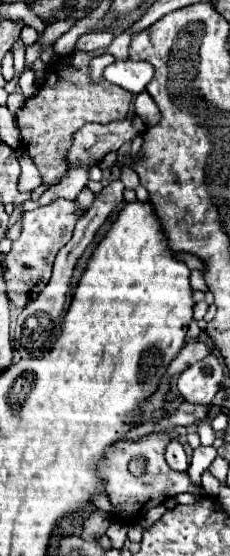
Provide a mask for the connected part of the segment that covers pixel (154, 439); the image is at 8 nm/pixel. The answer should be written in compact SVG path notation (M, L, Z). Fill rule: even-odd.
M152 432L136 442L118 442L118 444L112 444L110 446L110 452L106 452L106 456L102 458L102 464L98 464L98 474L102 476L102 480L106 482L106 494L108 494L108 500L112 502L112 506L116 508L114 512L114 518L120 522L120 524L134 524L138 520L142 520L142 516L158 506L158 504L164 504L164 500L168 498L174 498L182 492L196 492L198 498L202 498L202 488L196 488L188 474L184 472L176 472L172 470L166 460L164 460L164 450L166 450L166 444L170 442L170 434L166 432ZM134 456L146 456L148 458L148 470L144 476L136 478L128 472L128 462L134 458Z

